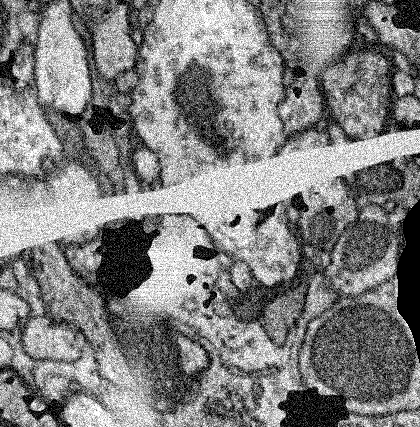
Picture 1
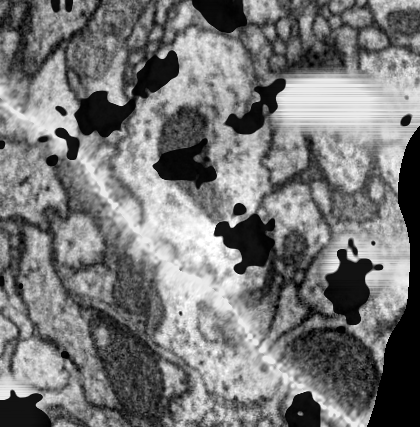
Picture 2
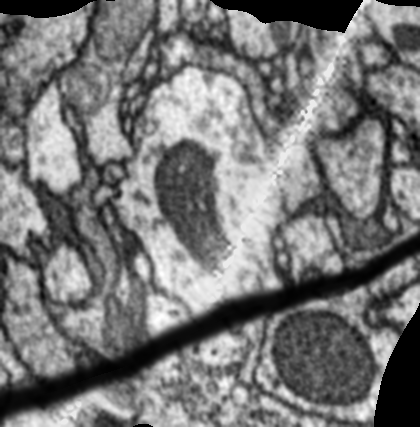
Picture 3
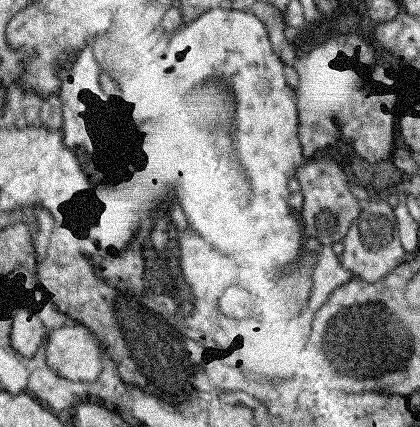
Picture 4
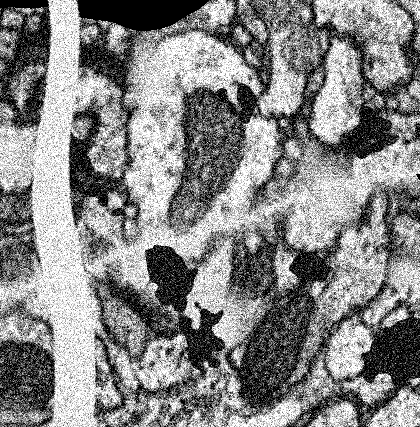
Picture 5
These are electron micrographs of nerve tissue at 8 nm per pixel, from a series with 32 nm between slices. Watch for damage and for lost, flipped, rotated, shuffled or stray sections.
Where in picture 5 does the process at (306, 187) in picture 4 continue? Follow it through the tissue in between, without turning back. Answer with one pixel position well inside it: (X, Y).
(98, 239)

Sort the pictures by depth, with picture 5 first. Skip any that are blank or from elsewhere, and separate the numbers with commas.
5, 4, 3, 2, 1

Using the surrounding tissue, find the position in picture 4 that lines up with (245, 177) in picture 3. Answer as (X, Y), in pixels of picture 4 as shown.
(265, 107)

